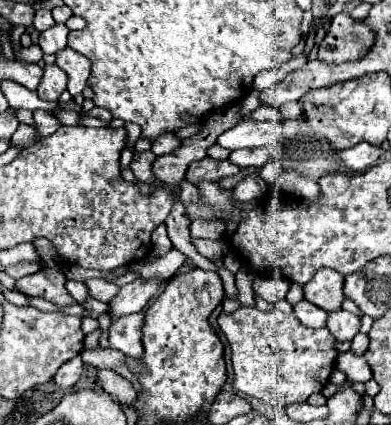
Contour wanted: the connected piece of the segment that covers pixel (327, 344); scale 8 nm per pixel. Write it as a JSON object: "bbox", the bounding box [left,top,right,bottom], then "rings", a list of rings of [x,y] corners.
{"bbox":[218,306,338,408],"rings":[[[240,306],[236,312],[222,312],[218,324],[232,348],[234,388],[264,400],[266,404],[286,408],[296,402],[306,402],[314,392],[320,392],[338,358],[334,348],[336,338],[326,328],[308,328],[294,314],[282,310],[258,310],[256,306]]]}

